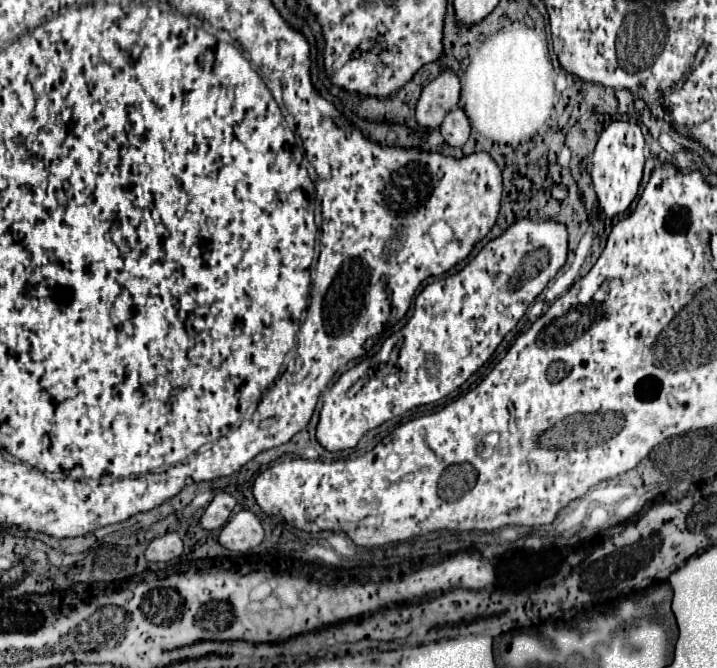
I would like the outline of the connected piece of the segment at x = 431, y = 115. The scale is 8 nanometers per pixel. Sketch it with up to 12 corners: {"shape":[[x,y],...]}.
{"shape":[[443,70],[422,89],[418,125],[438,129],[458,105],[461,83]]}

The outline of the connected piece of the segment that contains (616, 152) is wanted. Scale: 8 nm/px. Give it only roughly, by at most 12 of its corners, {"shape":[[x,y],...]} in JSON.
{"shape":[[614,121],[596,143],[592,183],[608,217],[642,181],[644,137]]}

